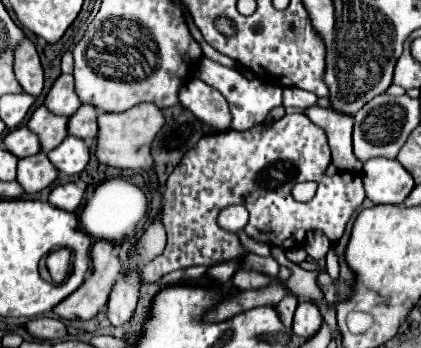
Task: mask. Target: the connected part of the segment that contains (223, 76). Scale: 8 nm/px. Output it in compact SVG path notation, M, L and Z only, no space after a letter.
M200 56L200 62L196 66L196 78L200 80L206 80L208 86L216 88L226 100L228 100L228 108L230 108L230 116L232 116L232 122L230 122L230 128L232 130L248 130L256 124L262 124L266 114L280 106L282 104L282 88L276 84L266 84L262 80L246 80L236 68L226 68L206 56Z

